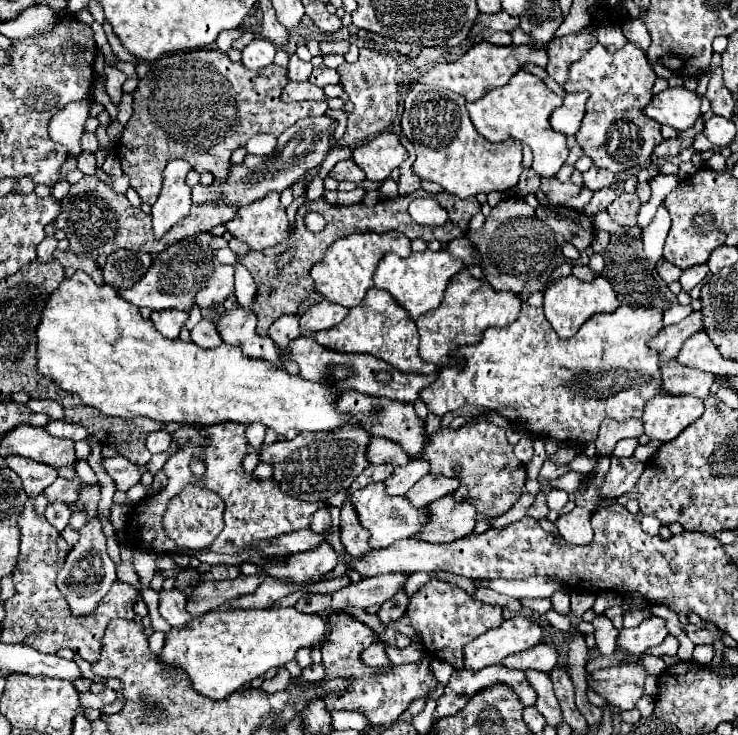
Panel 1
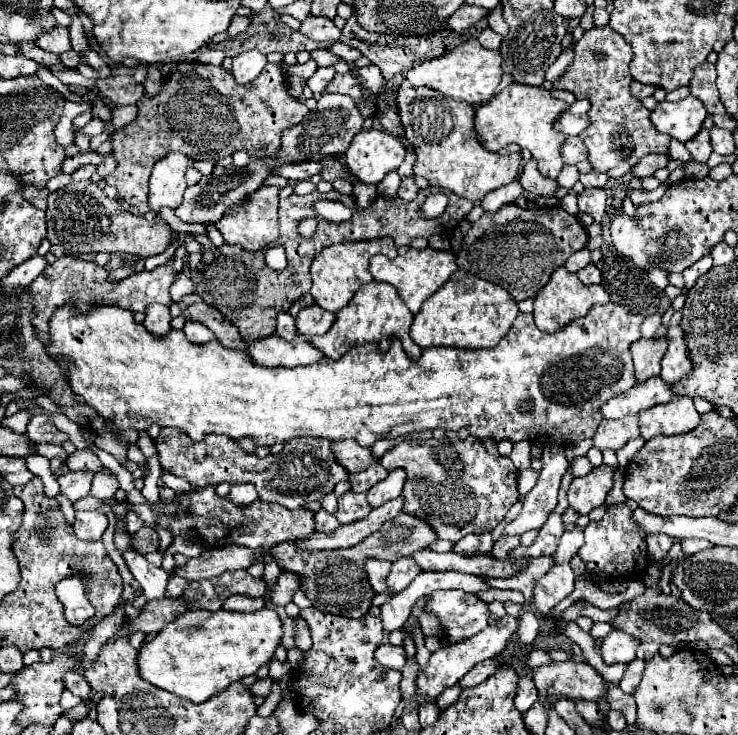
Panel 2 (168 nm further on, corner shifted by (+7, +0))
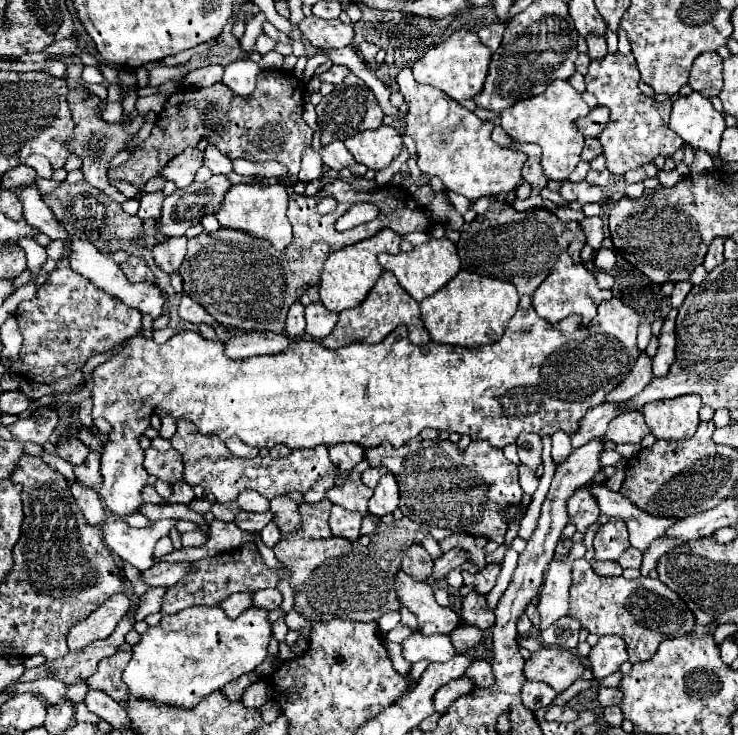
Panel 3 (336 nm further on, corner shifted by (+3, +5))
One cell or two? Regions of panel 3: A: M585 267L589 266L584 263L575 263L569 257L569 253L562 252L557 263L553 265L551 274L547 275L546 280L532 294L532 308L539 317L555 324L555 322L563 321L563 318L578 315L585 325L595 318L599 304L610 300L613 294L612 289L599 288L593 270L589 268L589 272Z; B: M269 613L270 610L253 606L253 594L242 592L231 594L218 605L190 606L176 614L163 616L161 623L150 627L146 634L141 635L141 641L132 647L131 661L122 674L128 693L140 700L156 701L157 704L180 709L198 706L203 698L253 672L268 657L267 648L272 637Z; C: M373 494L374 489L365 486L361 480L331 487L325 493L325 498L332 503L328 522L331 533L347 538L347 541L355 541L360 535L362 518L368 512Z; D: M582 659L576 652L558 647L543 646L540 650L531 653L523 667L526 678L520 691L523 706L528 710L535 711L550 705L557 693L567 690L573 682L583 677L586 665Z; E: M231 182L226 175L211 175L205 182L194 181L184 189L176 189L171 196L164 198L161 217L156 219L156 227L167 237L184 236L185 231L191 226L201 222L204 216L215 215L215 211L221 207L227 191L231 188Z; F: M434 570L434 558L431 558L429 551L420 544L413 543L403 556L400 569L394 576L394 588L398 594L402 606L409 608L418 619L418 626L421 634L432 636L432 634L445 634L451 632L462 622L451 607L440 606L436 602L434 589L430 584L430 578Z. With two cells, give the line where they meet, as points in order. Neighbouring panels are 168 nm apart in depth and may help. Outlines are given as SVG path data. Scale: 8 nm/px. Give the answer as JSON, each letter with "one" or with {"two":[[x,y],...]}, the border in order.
{"A":"one","B":{"two":[[218,604],[232,618],[241,611],[253,606]]},"C":{"two":[[332,505],[340,505],[347,509],[358,511],[362,515]]},"D":{"two":[[525,679],[544,681],[556,693]]},"E":"one","F":{"two":[[400,568],[414,579],[429,580]]}}

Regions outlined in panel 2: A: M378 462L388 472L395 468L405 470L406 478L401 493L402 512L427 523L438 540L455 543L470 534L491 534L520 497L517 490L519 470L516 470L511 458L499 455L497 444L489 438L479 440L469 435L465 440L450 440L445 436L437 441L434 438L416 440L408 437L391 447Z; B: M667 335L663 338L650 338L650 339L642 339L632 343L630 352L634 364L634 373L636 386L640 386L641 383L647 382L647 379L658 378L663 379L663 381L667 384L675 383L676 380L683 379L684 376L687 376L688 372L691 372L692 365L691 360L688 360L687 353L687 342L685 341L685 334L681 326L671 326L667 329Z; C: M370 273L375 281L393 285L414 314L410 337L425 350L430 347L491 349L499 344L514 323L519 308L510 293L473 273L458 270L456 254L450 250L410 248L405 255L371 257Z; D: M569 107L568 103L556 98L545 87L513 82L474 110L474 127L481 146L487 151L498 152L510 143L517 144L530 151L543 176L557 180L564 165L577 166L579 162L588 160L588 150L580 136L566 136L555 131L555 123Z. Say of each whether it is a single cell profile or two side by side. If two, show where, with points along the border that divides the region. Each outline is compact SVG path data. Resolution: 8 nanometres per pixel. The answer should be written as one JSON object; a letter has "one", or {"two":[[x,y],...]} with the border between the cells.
{"A":"one","B":{"two":[[666,336],[667,344],[659,362],[660,370],[658,376]]},"C":{"two":[[458,270],[434,292],[414,314]]},"D":{"two":[[568,136],[560,147],[560,155],[565,164]]}}

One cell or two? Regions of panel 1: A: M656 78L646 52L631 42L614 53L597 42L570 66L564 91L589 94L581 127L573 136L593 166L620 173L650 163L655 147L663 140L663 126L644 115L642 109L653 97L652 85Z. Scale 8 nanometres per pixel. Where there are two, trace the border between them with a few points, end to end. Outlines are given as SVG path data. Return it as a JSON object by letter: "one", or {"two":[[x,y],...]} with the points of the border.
{"A":"one"}

